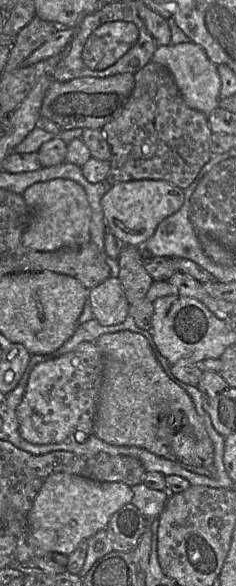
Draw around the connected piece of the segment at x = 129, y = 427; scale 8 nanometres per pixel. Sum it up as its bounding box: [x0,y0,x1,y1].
[93,331,214,476]

